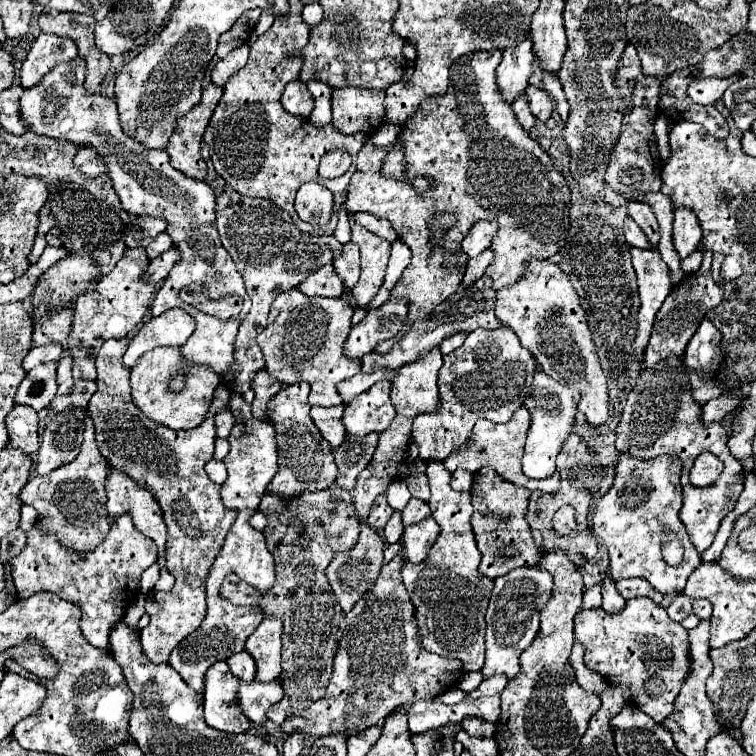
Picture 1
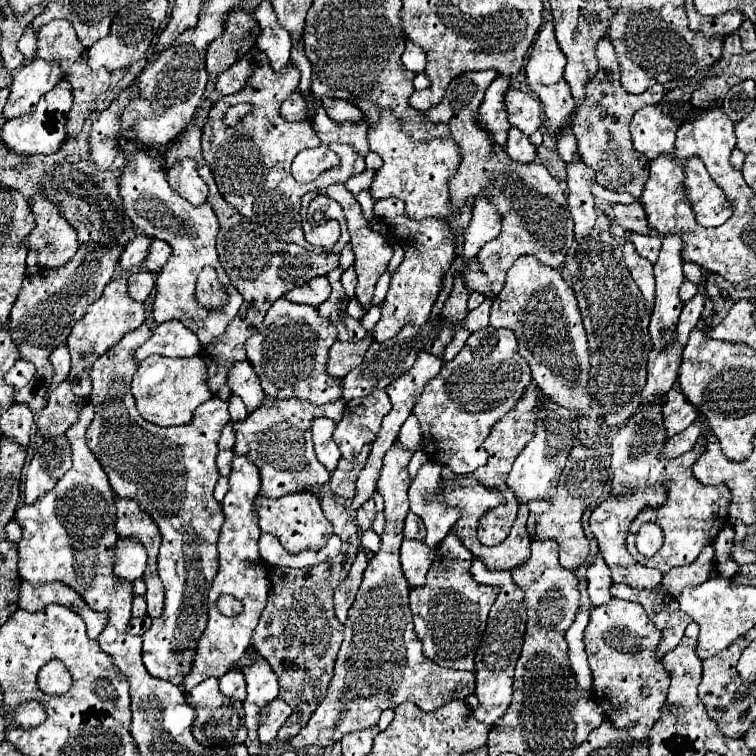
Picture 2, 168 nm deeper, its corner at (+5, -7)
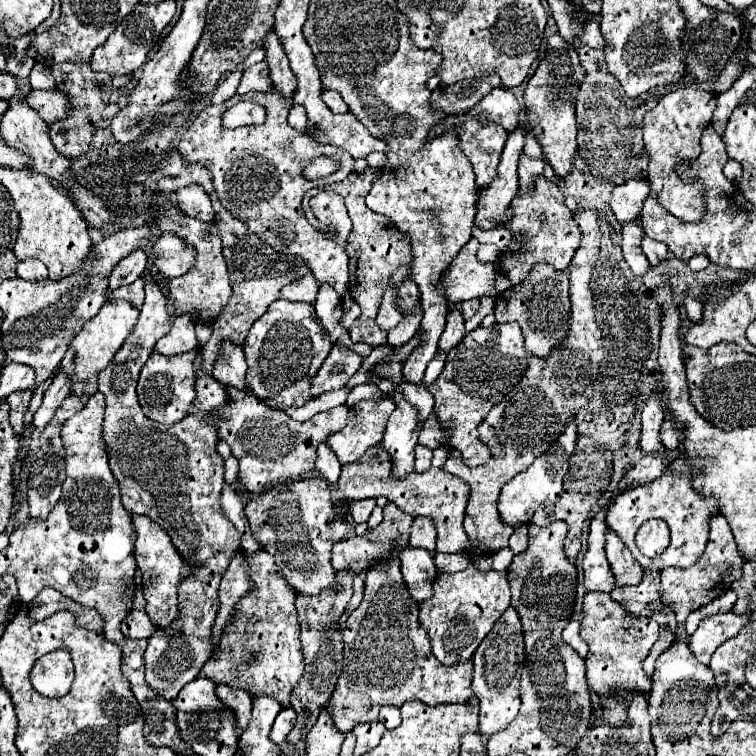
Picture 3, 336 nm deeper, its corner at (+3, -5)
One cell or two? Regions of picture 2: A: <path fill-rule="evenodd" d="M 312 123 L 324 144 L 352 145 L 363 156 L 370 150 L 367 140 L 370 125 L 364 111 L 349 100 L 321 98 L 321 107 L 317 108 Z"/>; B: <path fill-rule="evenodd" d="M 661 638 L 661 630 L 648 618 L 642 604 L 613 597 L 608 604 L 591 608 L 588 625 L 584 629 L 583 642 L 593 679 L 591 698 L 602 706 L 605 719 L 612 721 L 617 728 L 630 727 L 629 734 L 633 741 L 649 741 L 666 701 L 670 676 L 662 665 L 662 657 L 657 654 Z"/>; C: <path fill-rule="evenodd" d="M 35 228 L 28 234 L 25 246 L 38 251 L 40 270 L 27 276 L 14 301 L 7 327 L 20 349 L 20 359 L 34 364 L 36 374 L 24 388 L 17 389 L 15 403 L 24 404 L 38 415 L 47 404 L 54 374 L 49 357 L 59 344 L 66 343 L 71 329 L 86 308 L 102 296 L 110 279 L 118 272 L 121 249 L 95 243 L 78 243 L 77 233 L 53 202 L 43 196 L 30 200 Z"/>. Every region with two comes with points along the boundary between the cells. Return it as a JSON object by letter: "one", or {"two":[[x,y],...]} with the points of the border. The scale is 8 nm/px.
{"A":{"two":[[321,107],[336,123],[359,123],[363,120],[366,121]]},"B":"one","C":{"two":[[81,243],[75,254],[65,263],[56,267],[40,267]]}}

